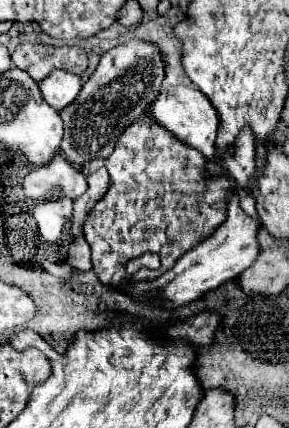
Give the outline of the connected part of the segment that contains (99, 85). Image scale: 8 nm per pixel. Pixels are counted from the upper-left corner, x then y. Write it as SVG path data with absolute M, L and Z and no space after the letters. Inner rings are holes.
M134 38L106 52L96 72L82 86L78 98L60 112L64 120L64 138L60 144L64 158L76 166L84 166L94 158L108 158L120 138L120 132L138 120L156 100L162 90L164 76L164 56L152 42Z

